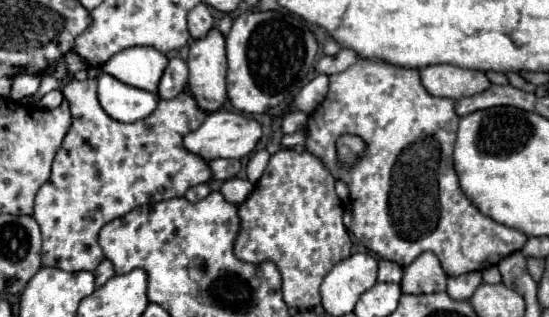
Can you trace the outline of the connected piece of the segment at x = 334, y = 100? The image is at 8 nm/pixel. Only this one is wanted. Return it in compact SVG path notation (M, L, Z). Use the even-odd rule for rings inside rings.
M358 58L358 62L348 70L330 76L330 90L326 100L308 118L306 150L322 158L324 166L336 180L346 182L354 216L350 232L368 250L380 254L380 258L408 266L422 252L430 250L438 256L448 276L460 276L474 270L486 270L512 252L518 252L526 244L526 234L484 216L462 192L452 160L458 122L460 116L456 114L456 100L428 94L428 90L422 86L420 72L414 68L402 68L382 60ZM344 134L360 136L366 142L364 152L350 168L340 164L336 150L336 142Z

